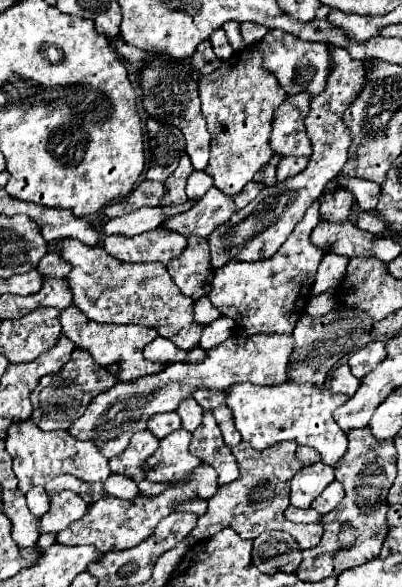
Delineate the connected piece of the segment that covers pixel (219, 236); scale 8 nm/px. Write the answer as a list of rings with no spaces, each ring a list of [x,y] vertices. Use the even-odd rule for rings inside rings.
[[[329,44],[331,54],[331,72],[325,82],[325,90],[311,100],[311,112],[305,118],[307,136],[313,144],[313,154],[309,158],[307,168],[287,178],[285,182],[277,182],[271,188],[263,188],[255,202],[247,204],[243,210],[231,216],[223,226],[217,226],[215,232],[207,236],[211,250],[211,270],[225,266],[227,262],[259,262],[271,258],[279,246],[289,238],[295,224],[303,218],[305,210],[319,198],[325,184],[335,178],[343,164],[347,162],[347,148],[351,144],[351,136],[347,126],[341,122],[341,114],[349,108],[349,104],[363,90],[363,62],[353,60],[347,50]]]

